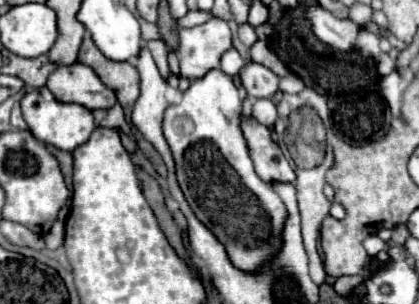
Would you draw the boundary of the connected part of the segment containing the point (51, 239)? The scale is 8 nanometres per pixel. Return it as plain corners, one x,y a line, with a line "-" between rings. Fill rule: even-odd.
55,221
53,227
51,227
51,231
43,237
47,249
59,249
63,245
63,233
65,233
63,231
63,223
61,221

